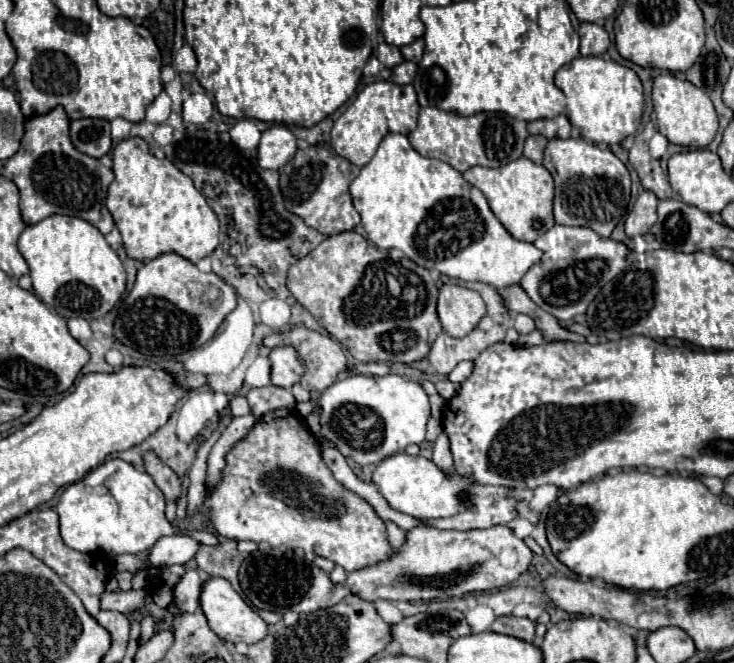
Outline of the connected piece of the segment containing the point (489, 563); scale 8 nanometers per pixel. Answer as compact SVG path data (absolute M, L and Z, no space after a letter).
M418 526L406 532L404 544L396 548L388 560L380 560L368 568L350 572L344 586L368 602L378 598L406 602L448 600L470 592L502 588L526 572L530 560L532 550L506 526L468 532Z

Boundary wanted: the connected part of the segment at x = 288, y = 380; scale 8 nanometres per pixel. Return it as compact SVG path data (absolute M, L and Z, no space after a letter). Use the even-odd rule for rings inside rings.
M274 348L268 354L268 360L272 364L270 378L274 386L292 388L292 384L300 382L300 376L304 374L304 362L298 358L294 348Z

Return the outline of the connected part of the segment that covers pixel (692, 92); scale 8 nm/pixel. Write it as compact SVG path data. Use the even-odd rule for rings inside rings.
M672 74L656 76L652 86L652 102L654 102L654 112L658 116L658 130L668 138L670 144L686 148L706 148L714 140L718 132L716 110L710 98L688 80L680 80Z

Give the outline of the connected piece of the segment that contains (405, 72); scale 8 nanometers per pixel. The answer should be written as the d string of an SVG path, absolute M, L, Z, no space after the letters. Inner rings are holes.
M404 60L396 68L392 68L392 82L396 82L396 84L410 84L414 80L414 76L416 76L416 68L418 66L414 62Z

